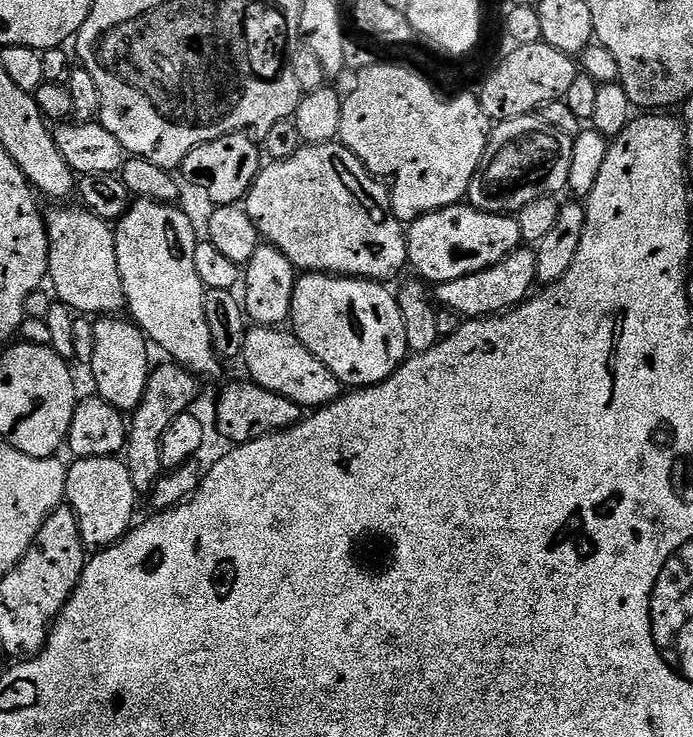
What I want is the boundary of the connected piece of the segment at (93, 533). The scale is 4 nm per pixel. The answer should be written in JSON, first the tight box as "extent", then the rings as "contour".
{"extent":[64,456,138,549],"contour":[[[115,456],[76,458],[71,462],[73,464],[67,465],[68,477],[64,498],[67,507],[72,508],[78,518],[78,530],[82,534],[85,549],[109,548],[127,534],[137,519],[138,493],[134,482],[130,482],[128,465],[123,459]]]}

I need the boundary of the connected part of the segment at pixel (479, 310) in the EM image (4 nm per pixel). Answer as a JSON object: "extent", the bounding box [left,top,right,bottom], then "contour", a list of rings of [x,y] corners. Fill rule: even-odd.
{"extent":[434,246,538,318],"contour":[[[521,246],[508,253],[492,268],[484,268],[480,272],[435,285],[434,300],[439,307],[454,310],[465,318],[499,316],[500,313],[514,309],[528,299],[537,287],[537,274],[538,262],[535,251],[531,247]]]}

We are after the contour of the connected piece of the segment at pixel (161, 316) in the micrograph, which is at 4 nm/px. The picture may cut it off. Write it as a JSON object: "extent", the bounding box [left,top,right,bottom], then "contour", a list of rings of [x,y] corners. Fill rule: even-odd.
{"extent":[115,199,221,377],"contour":[[[137,199],[115,221],[118,270],[124,287],[127,311],[137,328],[153,345],[165,352],[169,361],[187,368],[197,377],[216,376],[221,357],[212,347],[210,322],[206,322],[203,282],[194,270],[194,250],[198,243],[192,220],[175,203]]]}

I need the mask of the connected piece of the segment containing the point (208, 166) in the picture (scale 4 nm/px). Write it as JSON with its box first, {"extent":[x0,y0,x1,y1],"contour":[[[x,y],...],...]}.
{"extent":[182,132,262,205],"contour":[[[231,132],[229,136],[214,138],[186,154],[182,173],[200,192],[208,195],[209,205],[240,204],[247,196],[254,178],[262,167],[262,148],[244,132]]]}

